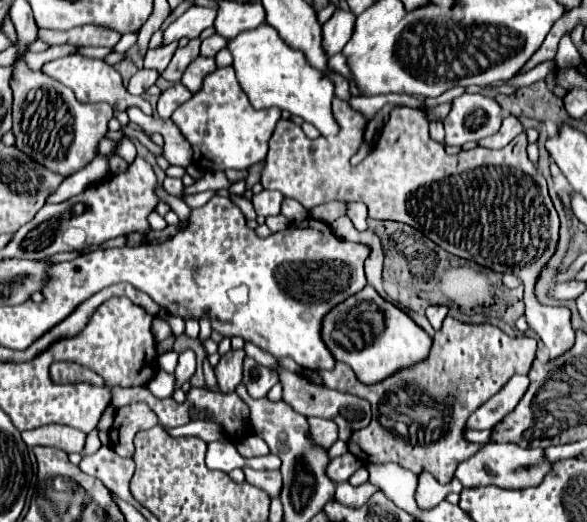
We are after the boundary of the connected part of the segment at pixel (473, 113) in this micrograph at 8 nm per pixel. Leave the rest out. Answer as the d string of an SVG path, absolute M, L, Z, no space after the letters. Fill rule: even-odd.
M463 93L451 101L451 111L443 119L445 127L445 143L447 145L465 145L467 141L481 141L483 137L495 135L501 127L501 105L493 97L485 97L481 93Z

